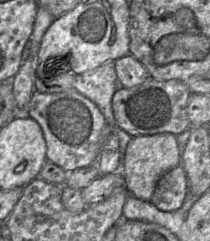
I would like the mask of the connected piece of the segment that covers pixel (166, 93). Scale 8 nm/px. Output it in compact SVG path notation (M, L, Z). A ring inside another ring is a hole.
M152 77L132 88L118 86L112 97L112 111L117 127L130 136L159 133L181 134L190 127L187 107L192 93L183 81L158 81Z

